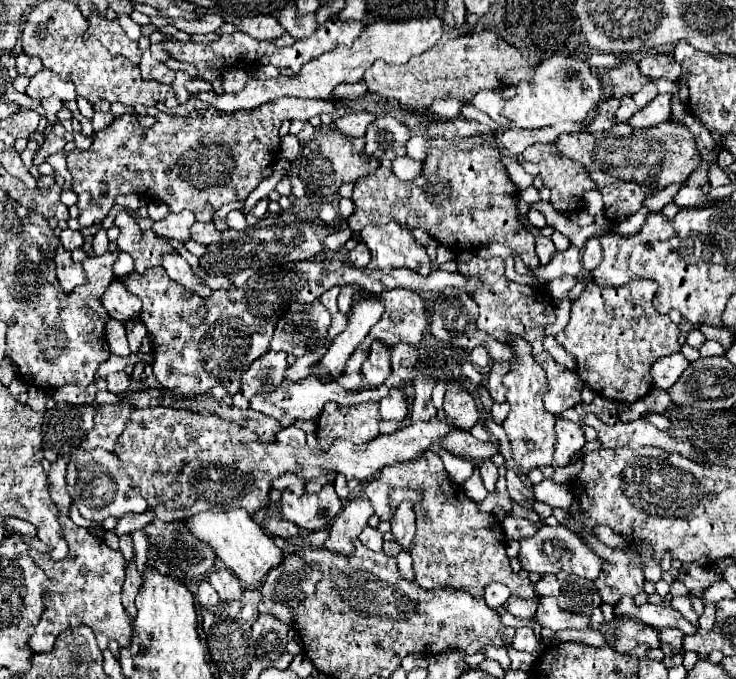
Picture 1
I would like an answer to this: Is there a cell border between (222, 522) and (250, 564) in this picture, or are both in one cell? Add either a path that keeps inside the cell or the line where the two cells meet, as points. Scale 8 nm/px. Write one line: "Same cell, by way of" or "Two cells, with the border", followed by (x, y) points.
Same cell, by way of (234, 546)

